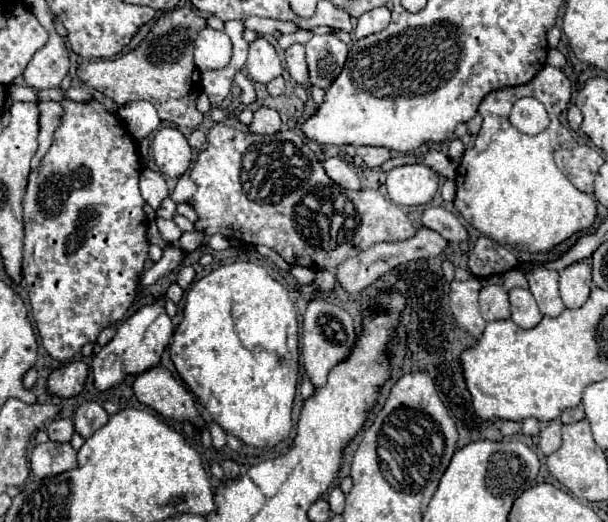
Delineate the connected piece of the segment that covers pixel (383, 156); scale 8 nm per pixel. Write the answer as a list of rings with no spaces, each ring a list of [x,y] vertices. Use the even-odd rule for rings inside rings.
[[[359,146],[357,154],[365,160],[365,164],[369,168],[379,168],[383,162],[387,162],[391,158],[389,148],[377,148],[377,146]]]

